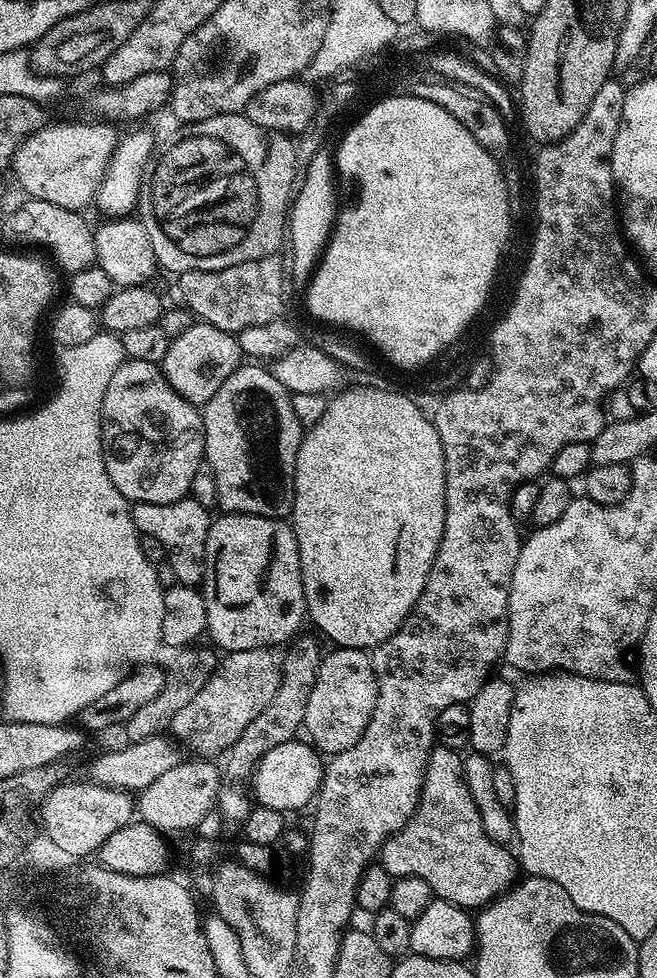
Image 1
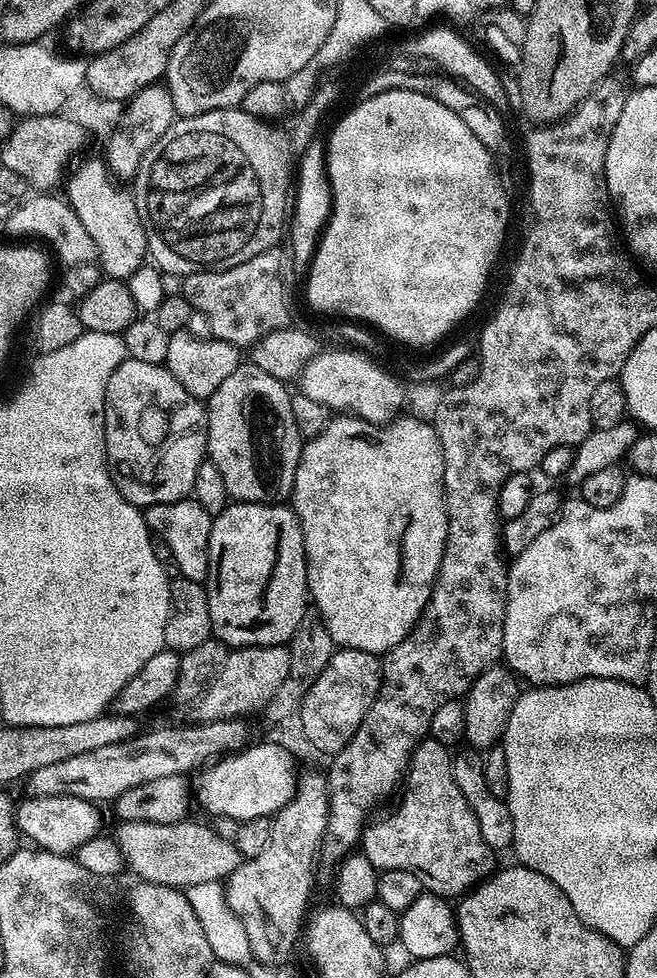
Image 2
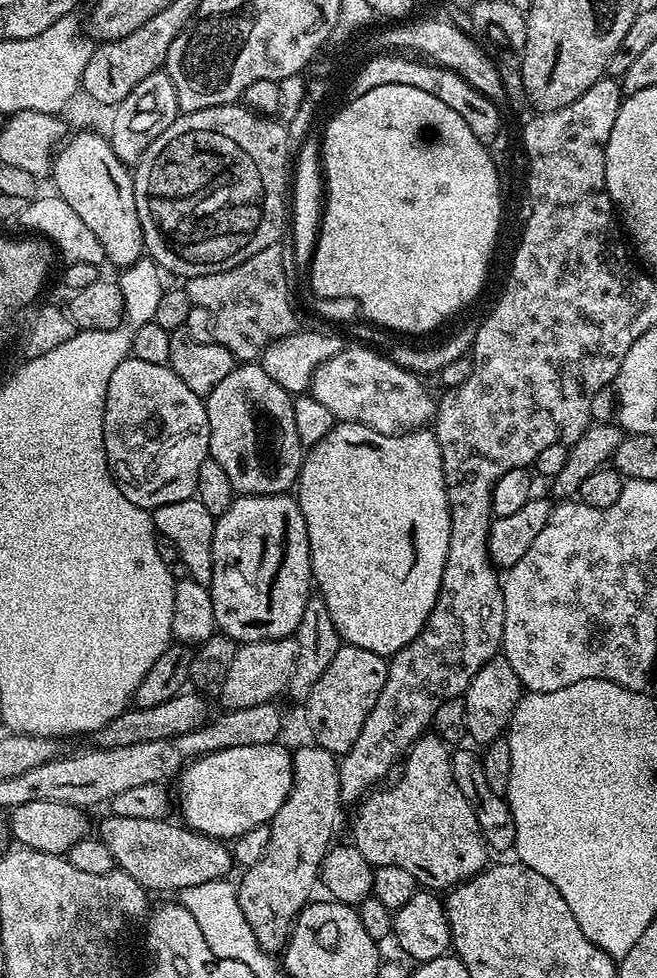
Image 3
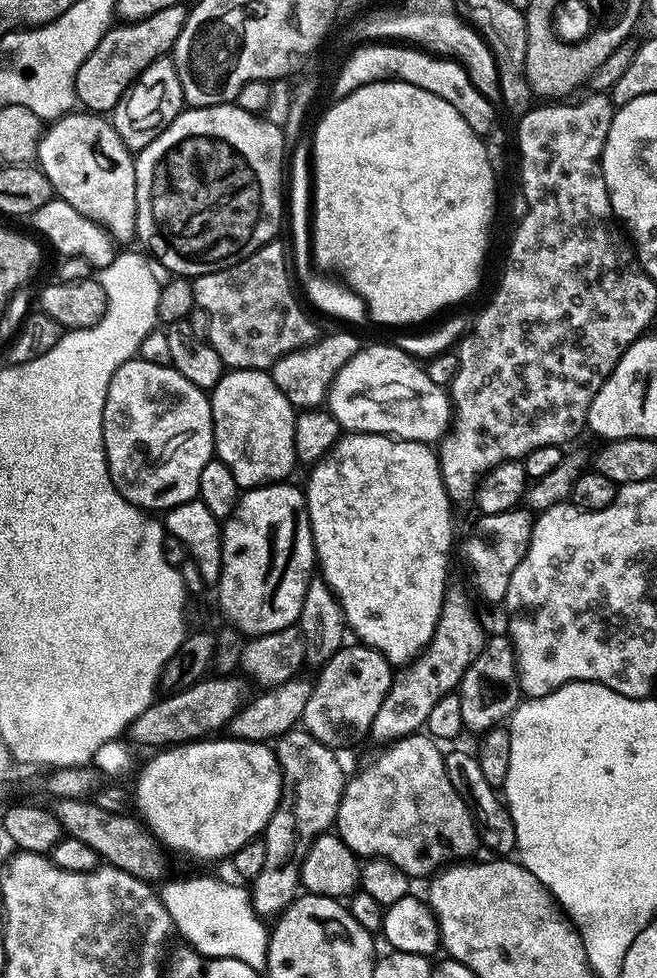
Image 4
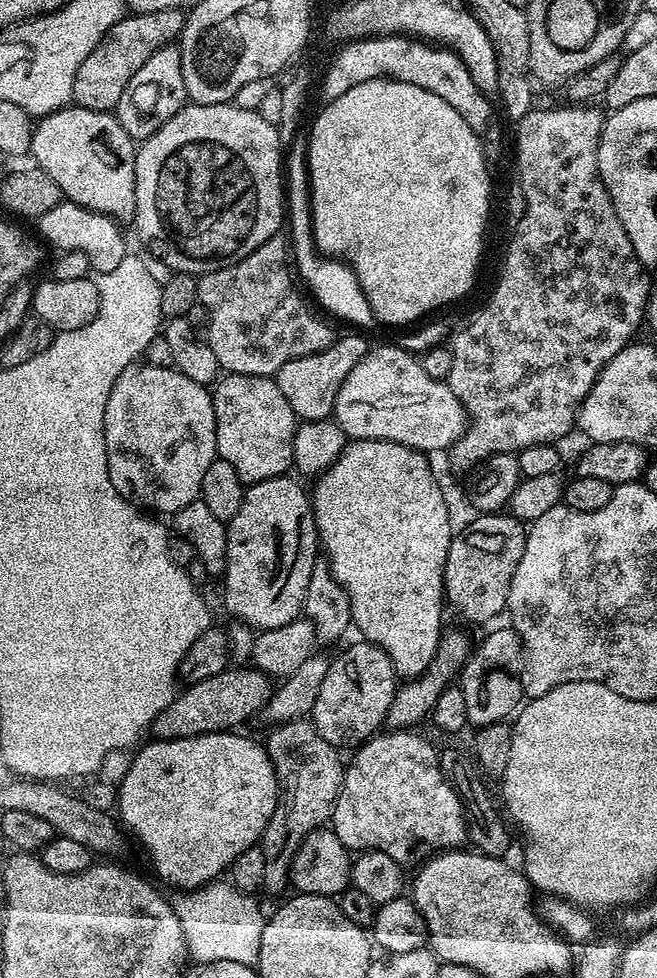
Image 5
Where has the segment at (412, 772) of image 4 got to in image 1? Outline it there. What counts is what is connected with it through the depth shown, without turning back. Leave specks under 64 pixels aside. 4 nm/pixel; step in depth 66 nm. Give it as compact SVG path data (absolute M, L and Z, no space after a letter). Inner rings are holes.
M436 746L428 756L416 812L380 848L378 863L393 878L423 878L426 886L430 886L433 897L448 900L465 910L479 910L485 904L491 904L493 900L504 895L518 879L517 857L513 853L511 856L508 851L505 845L494 842L486 834L486 830L482 830L482 818L474 806L474 798L470 798L470 790L464 781L464 761L461 753L455 748Z

